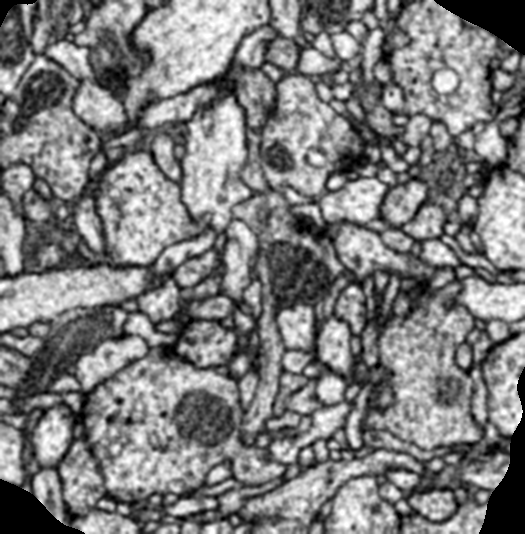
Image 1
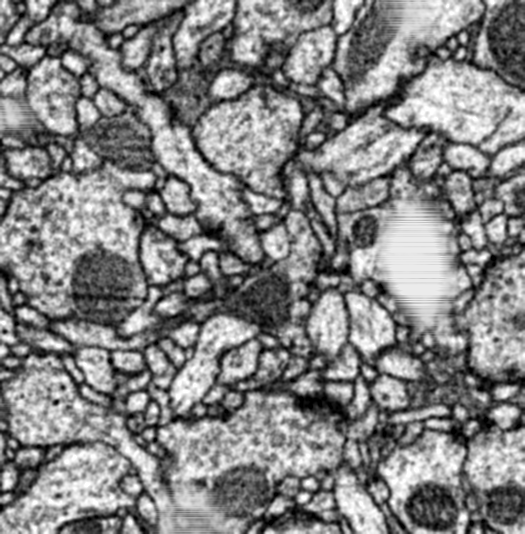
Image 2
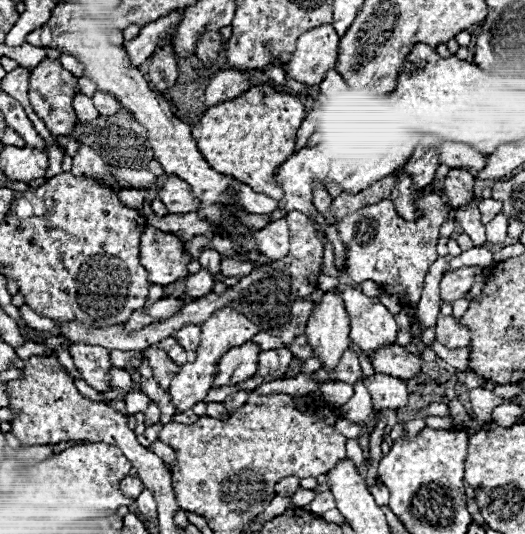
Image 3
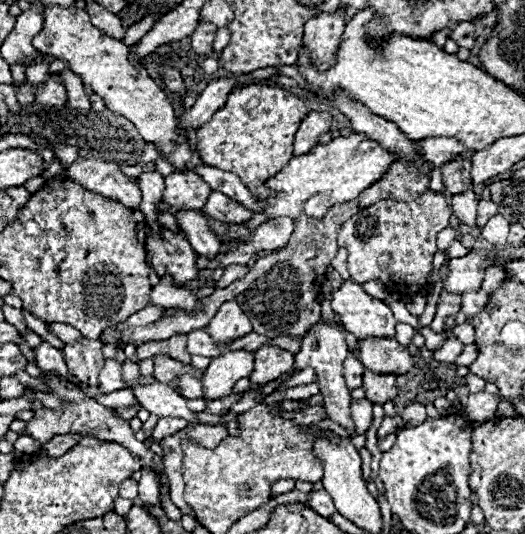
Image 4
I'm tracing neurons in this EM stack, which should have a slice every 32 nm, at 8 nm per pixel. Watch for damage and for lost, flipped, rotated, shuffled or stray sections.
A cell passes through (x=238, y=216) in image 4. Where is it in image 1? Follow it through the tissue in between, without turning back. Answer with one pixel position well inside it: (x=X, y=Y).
(x=190, y=274)

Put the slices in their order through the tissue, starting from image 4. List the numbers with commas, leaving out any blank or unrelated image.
4, 1, 3, 2

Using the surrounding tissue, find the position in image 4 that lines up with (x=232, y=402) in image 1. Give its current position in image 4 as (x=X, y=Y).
(x=130, y=307)

